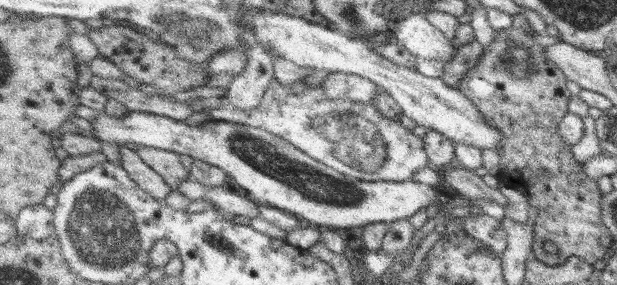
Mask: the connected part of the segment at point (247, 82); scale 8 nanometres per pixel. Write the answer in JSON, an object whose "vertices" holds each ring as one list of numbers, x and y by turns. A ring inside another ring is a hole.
{"vertices":[[242,30,243,39,249,46,247,69,239,74,225,91,230,102,250,112,263,103,266,91,277,78,275,60,252,30]]}

